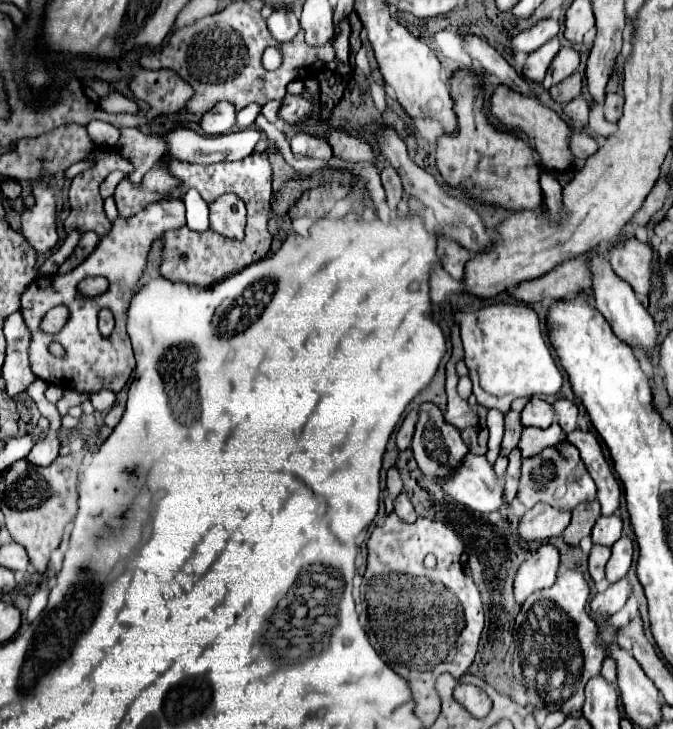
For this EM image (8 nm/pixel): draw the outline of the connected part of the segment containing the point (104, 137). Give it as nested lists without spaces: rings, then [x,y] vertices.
[[[92,121],[88,127],[88,135],[92,137],[92,141],[96,145],[104,145],[104,147],[114,147],[120,139],[120,129],[106,123],[106,121]]]

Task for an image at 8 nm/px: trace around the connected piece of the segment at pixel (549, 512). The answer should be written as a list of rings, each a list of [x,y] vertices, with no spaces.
[[[534,505],[522,515],[516,535],[526,543],[546,543],[554,537],[560,537],[568,523],[570,513],[556,513],[556,509],[552,509],[550,505]]]

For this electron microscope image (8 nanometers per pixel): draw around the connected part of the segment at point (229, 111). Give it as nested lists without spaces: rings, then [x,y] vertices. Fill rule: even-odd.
[[[228,101],[216,103],[200,119],[200,127],[206,135],[224,135],[236,129],[236,109]]]

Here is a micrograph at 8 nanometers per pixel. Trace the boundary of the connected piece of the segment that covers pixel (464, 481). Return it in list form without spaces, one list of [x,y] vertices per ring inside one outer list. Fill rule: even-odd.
[[[464,455],[462,463],[444,479],[436,479],[454,501],[474,511],[496,511],[504,505],[504,481],[496,477],[492,465],[482,455]]]

